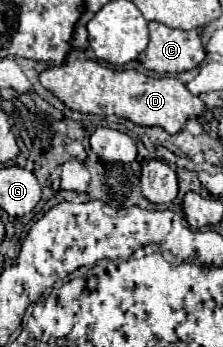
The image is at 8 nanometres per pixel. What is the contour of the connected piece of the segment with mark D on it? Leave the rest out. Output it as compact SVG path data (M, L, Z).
M72 48L62 66L50 66L38 78L70 110L82 114L116 114L140 126L162 126L170 134L176 134L188 118L198 118L206 108L178 78L150 78L136 70L112 70L86 58L86 52L80 48Z

